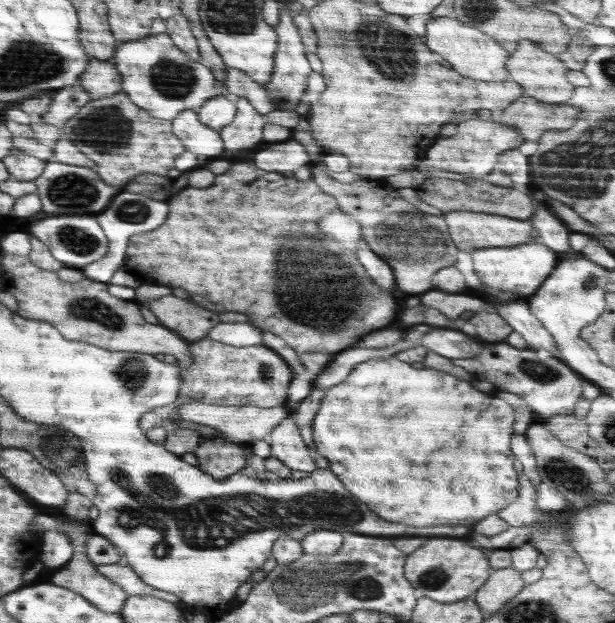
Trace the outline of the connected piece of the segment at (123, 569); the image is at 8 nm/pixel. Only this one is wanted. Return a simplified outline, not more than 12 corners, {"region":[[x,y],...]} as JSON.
{"region":[[127,563],[98,564],[96,571],[118,584],[127,596],[181,601],[147,586]]}

